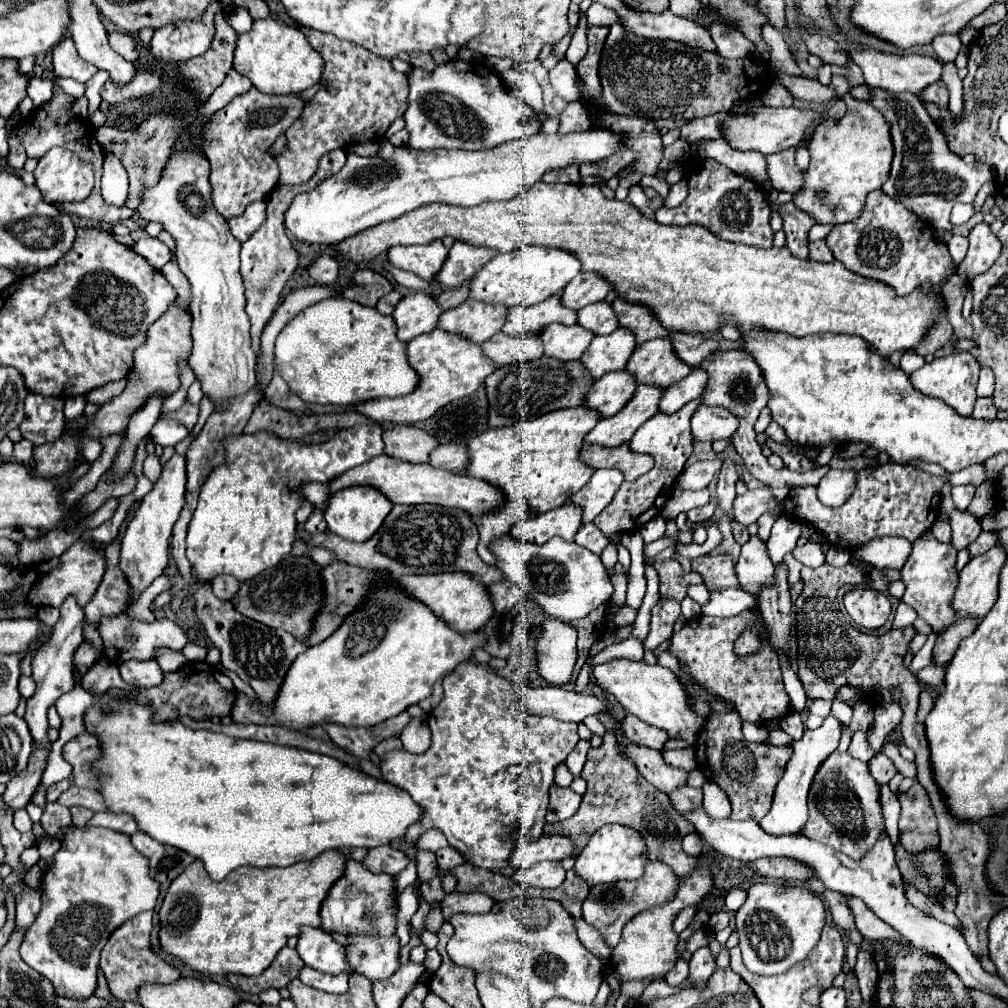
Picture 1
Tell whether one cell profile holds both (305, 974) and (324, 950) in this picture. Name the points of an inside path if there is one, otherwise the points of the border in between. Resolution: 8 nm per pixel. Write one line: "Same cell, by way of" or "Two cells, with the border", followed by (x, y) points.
Two cells, with the border (305, 966), (332, 975), (350, 973)

